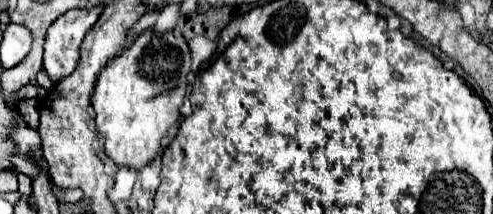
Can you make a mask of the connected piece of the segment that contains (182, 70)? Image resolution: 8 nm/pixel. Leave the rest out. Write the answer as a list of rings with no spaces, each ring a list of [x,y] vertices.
[[[149,28],[99,72],[91,106],[97,114],[97,132],[105,136],[105,152],[119,166],[139,170],[157,156],[167,130],[179,120],[179,106],[187,92],[189,68],[191,50],[185,38]]]

